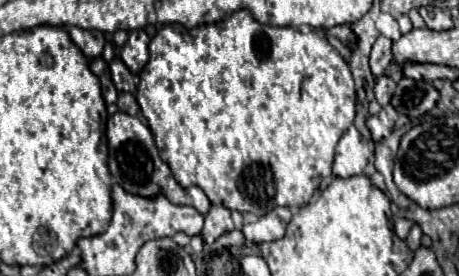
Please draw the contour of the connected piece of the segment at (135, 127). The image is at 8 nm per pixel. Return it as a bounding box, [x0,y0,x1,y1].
[106,113,212,215]

